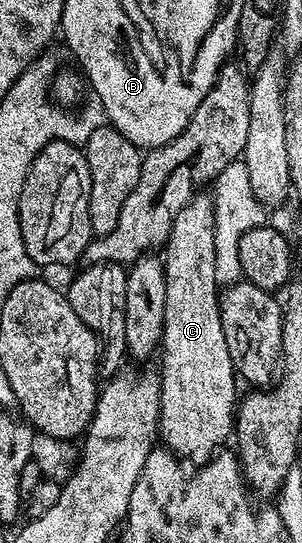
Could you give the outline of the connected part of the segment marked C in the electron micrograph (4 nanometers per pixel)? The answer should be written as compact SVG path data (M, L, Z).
M202 193L194 194L193 198L187 201L187 205L183 205L183 209L179 209L179 217L173 219L169 241L163 248L167 293L165 294L165 320L163 321L163 333L161 334L161 346L159 348L160 355L162 354L161 367L159 366L159 374L161 376L161 421L159 424L159 439L174 455L178 457L190 455L195 461L194 464L197 465L209 462L214 452L222 446L220 443L223 442L228 435L230 438L231 432L235 427L235 404L239 399L239 394L237 395L239 376L237 372L233 370L231 353L227 353L227 341L223 337L221 297L219 294L219 284L215 277L215 213L213 212L213 200L208 194L201 194Z

